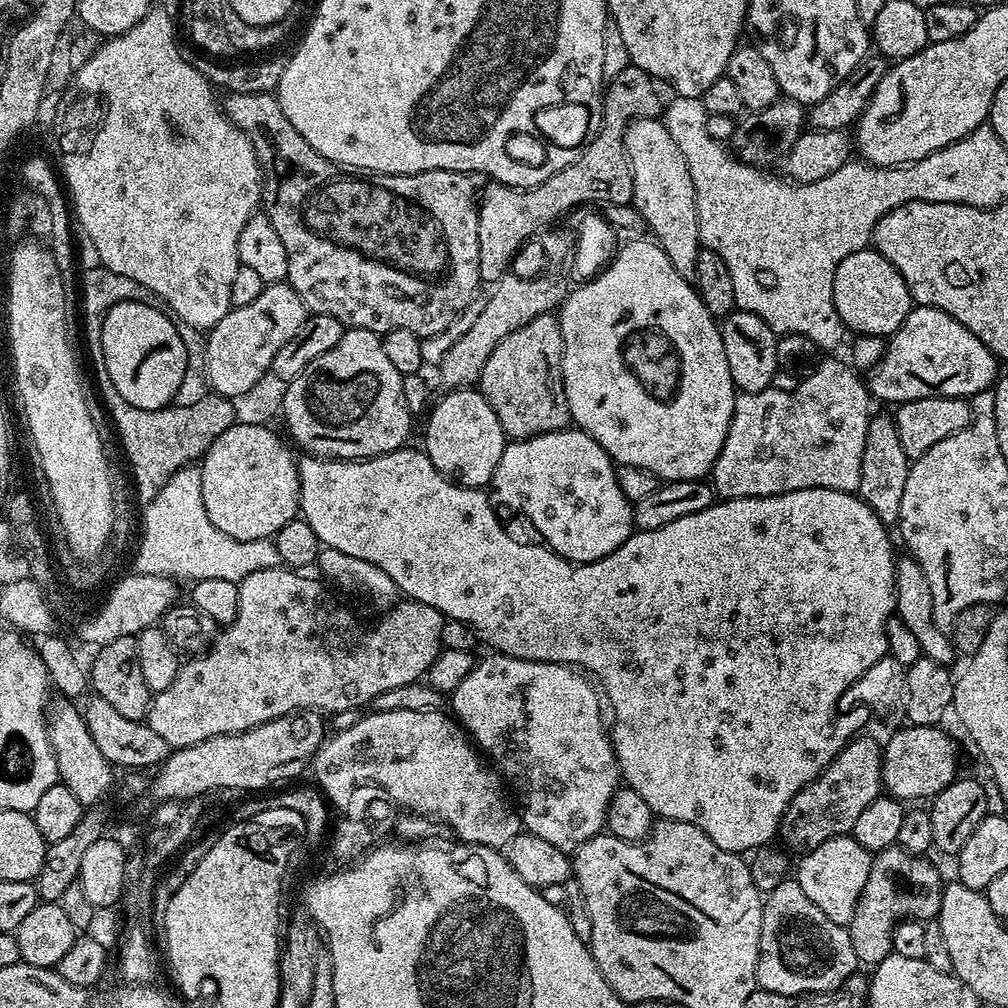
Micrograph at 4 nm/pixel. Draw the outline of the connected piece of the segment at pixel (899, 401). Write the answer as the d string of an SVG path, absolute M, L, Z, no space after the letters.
M913 306L906 314L902 326L893 336L887 337L888 349L880 361L873 363L870 368L872 377L867 377L866 387L873 397L885 400L891 406L899 406L918 399L919 396L959 396L971 398L979 392L987 392L995 385L998 379L996 364L998 358L985 346L966 326L962 326L957 320L952 320L950 314L946 314L937 308L925 308Z

